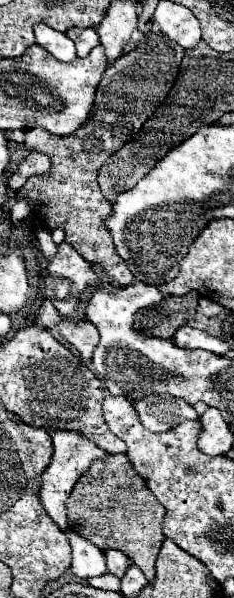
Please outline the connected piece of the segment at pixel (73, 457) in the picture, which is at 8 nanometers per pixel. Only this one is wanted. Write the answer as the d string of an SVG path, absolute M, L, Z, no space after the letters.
M56 430L52 432L52 442L54 442L54 454L52 454L52 462L50 466L44 470L42 478L40 478L40 500L46 508L46 512L50 514L50 518L64 530L68 532L68 510L66 510L66 498L72 492L74 484L78 482L78 478L90 468L90 464L94 460L104 460L108 456L108 452L100 450L100 446L96 446L92 440L84 438L78 432L72 430Z

